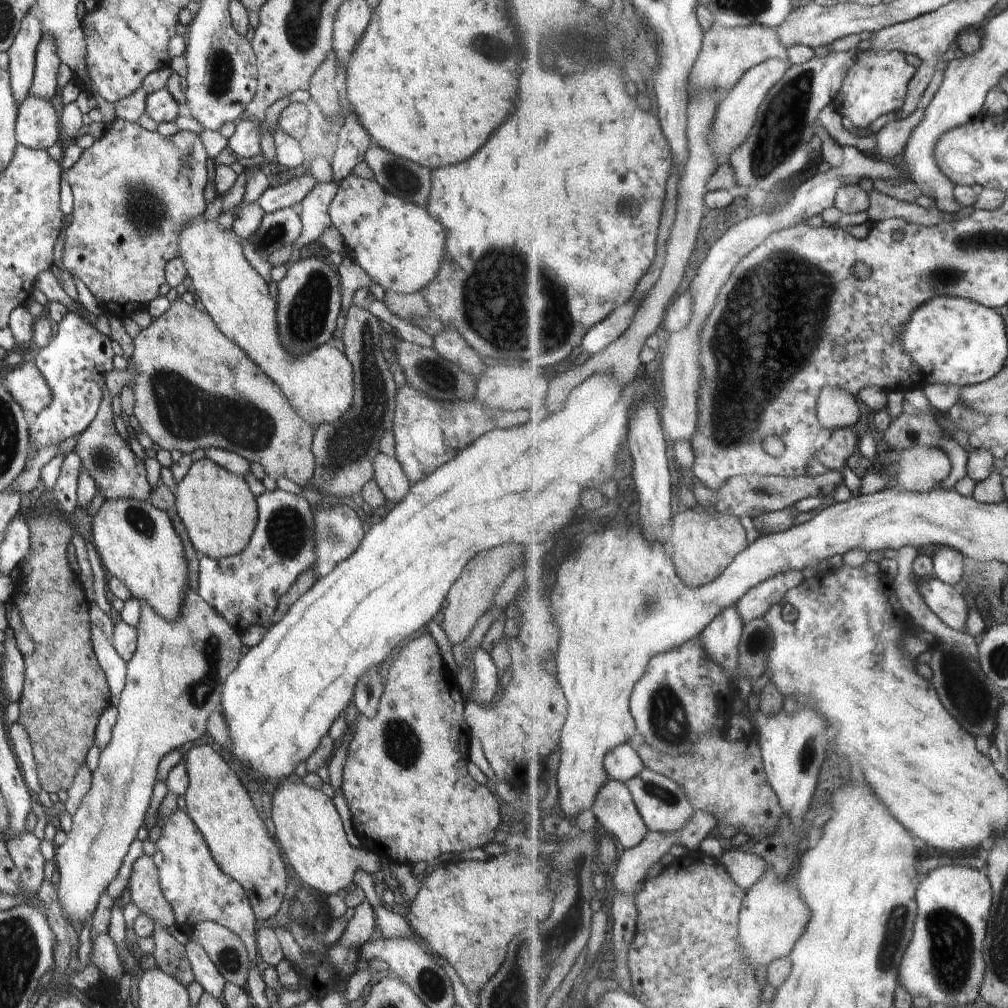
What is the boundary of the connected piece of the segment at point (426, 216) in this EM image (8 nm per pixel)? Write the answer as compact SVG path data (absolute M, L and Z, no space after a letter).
M351 173L338 184L329 207L329 216L331 224L343 237L350 256L385 291L402 295L414 293L421 291L438 276L446 243L446 232L442 224L432 218L426 208L401 200L394 193L385 192L377 181L366 180Z

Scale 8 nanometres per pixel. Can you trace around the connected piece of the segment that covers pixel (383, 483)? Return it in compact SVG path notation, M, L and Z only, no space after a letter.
M379 453L373 461L376 483L387 503L398 505L408 495L411 481L394 459Z

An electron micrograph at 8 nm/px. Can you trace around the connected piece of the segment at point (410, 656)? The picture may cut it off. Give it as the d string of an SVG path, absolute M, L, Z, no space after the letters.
M430 633L410 640L404 648L399 648L391 656L390 669L388 670L388 681L385 685L381 700L379 701L378 713L373 718L358 716L353 722L352 740L348 744L346 752L346 764L344 764L344 779L342 784L342 796L348 803L352 824L360 838L361 847L364 850L376 853L380 858L386 858L400 865L414 866L422 862L430 862L438 858L440 854L460 854L466 850L478 849L494 841L495 835L504 825L505 814L502 810L503 792L492 786L481 786L476 783L468 772L469 742L471 733L464 719L464 708L466 700L461 696L456 676L447 668L437 642Z

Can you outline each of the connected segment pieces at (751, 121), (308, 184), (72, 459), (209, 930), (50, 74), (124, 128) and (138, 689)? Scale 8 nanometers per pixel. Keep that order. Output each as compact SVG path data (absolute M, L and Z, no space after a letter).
M790 54L787 59L771 59L755 68L752 68L745 78L730 91L719 107L719 114L716 124L716 129L711 137L713 147L719 156L720 162L730 159L740 145L745 144L756 125L760 108L763 106L764 100L776 86L779 81L782 81L788 71L796 64L791 60Z
M307 171L303 176L285 182L276 188L269 187L257 201L265 214L273 214L285 207L299 204L318 183Z
M76 452L66 455L62 462L59 478L53 487L52 496L58 501L60 509L66 514L74 512L77 504L77 481L82 470L81 459Z
M213 921L194 926L193 941L197 941L208 954L225 981L246 986L249 976L249 953L242 940L228 928Z
M43 34L35 53L33 84L30 86L28 96L51 102L56 95L60 64L60 58L55 54L53 41L46 34Z
M116 119L106 126L103 138L95 140L90 148L82 152L78 162L66 172L66 180L72 187L74 195L74 211L72 212L72 222L66 228L66 240L64 240L64 252L62 254L62 264L73 276L77 276L88 290L96 297L98 305L104 312L116 316L119 319L129 317L138 310L147 308L149 303L159 296L160 287L166 283L165 267L173 259L178 258L178 238L182 228L194 217L204 214L207 208L205 200L205 187L208 179L207 152L198 135L189 131L179 131L174 136L163 137L156 131L145 130L141 125L133 122Z
M190 586L185 590L181 612L174 621L162 619L144 600L140 601L140 605L140 619L135 627L136 651L133 658L125 663L127 676L111 740L101 750L91 788L84 796L80 809L73 815L72 830L66 834L66 842L55 850L54 864L60 875L60 882L55 886L57 900L68 916L67 920L79 922L82 927L97 910L102 894L116 879L130 846L145 824L159 762L168 753L180 749L187 742L198 740L207 732L209 717L219 710L223 685L242 658L242 634L231 628Z

